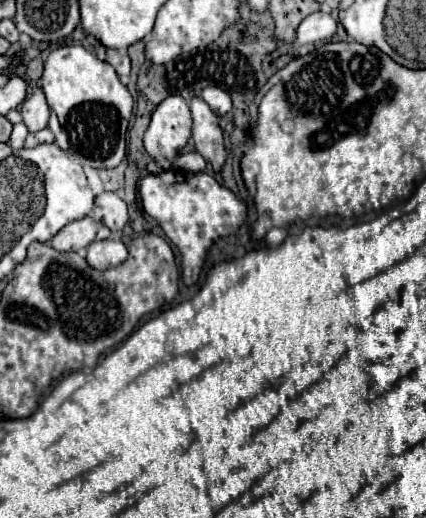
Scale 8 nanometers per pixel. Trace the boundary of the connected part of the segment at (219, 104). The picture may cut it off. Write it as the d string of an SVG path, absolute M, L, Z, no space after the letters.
M207 87L207 89L203 89L201 97L209 103L209 107L211 107L219 117L223 117L223 115L227 115L227 113L231 111L231 97L229 97L229 93L223 91L221 87Z

